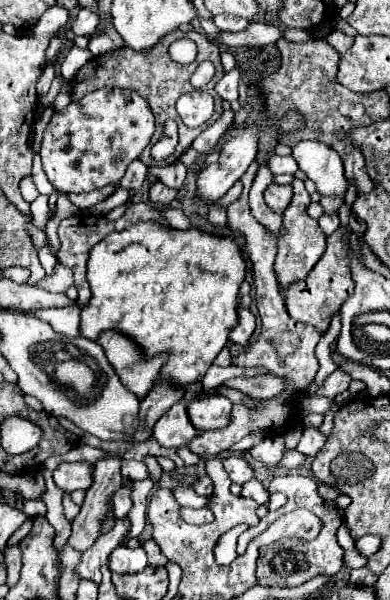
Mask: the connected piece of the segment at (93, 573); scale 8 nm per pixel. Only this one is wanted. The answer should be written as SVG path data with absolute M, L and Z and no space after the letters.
M117 519L115 527L111 531L107 531L105 535L101 535L91 549L87 549L81 555L79 565L75 567L75 573L79 577L79 581L89 579L93 583L101 583L101 565L109 559L111 551L121 543L121 539L125 539L129 535L129 521L127 519Z

